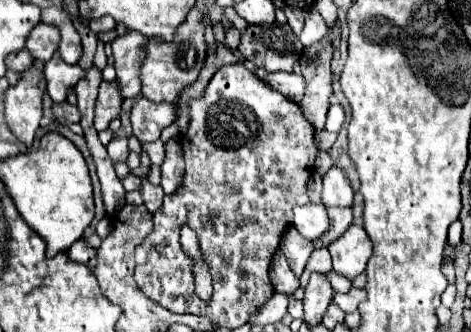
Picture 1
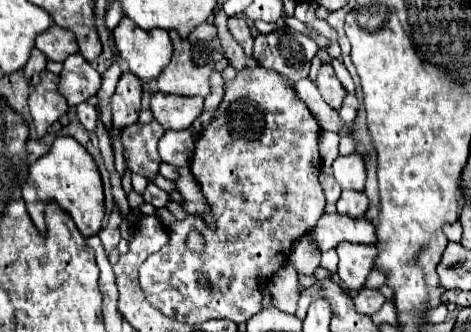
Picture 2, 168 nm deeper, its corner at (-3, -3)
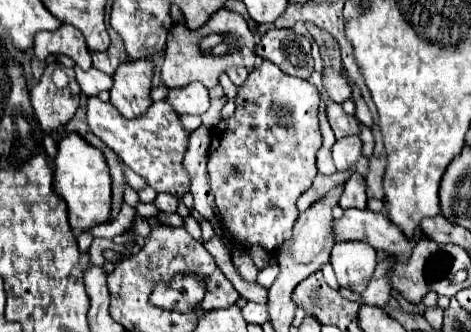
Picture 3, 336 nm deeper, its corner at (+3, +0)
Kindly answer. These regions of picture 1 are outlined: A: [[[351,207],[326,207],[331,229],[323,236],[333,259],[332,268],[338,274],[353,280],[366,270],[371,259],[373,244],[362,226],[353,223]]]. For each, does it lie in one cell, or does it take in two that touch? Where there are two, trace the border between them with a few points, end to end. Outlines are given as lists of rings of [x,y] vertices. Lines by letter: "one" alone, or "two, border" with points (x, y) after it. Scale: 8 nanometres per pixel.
A: two, border (352, 222), (340, 235), (325, 246)

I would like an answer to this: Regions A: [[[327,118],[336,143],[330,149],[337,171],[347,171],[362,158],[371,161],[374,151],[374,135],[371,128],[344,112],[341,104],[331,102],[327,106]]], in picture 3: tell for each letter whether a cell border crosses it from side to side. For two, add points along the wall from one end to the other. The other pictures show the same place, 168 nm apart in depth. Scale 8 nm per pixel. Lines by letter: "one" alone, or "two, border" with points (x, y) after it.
A: two, border (336, 139), (349, 134), (357, 135), (362, 142), (361, 154), (363, 156)

